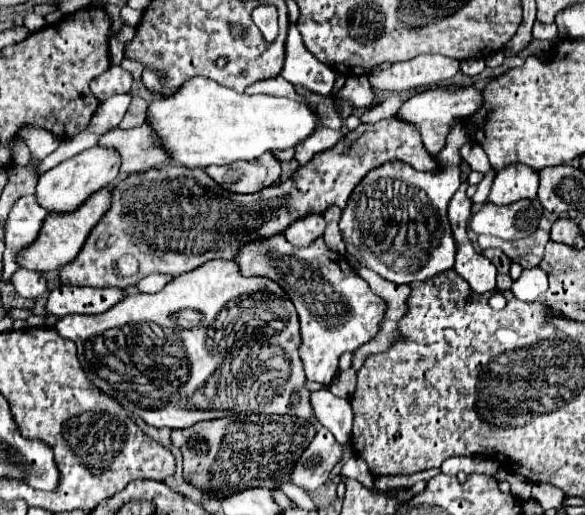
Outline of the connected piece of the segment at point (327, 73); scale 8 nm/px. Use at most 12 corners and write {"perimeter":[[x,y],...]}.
{"perimeter":[[289,27],[281,77],[329,95],[335,71]]}

